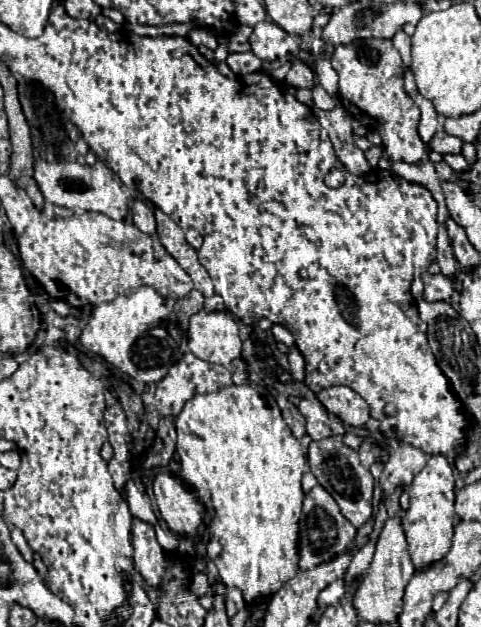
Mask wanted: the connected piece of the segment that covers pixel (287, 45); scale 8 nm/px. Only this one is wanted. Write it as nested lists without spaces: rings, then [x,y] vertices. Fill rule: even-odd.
[[[259,22],[257,26],[253,26],[249,46],[251,52],[259,56],[259,60],[277,60],[297,52],[299,38],[285,34],[283,30],[279,30],[269,22]]]

